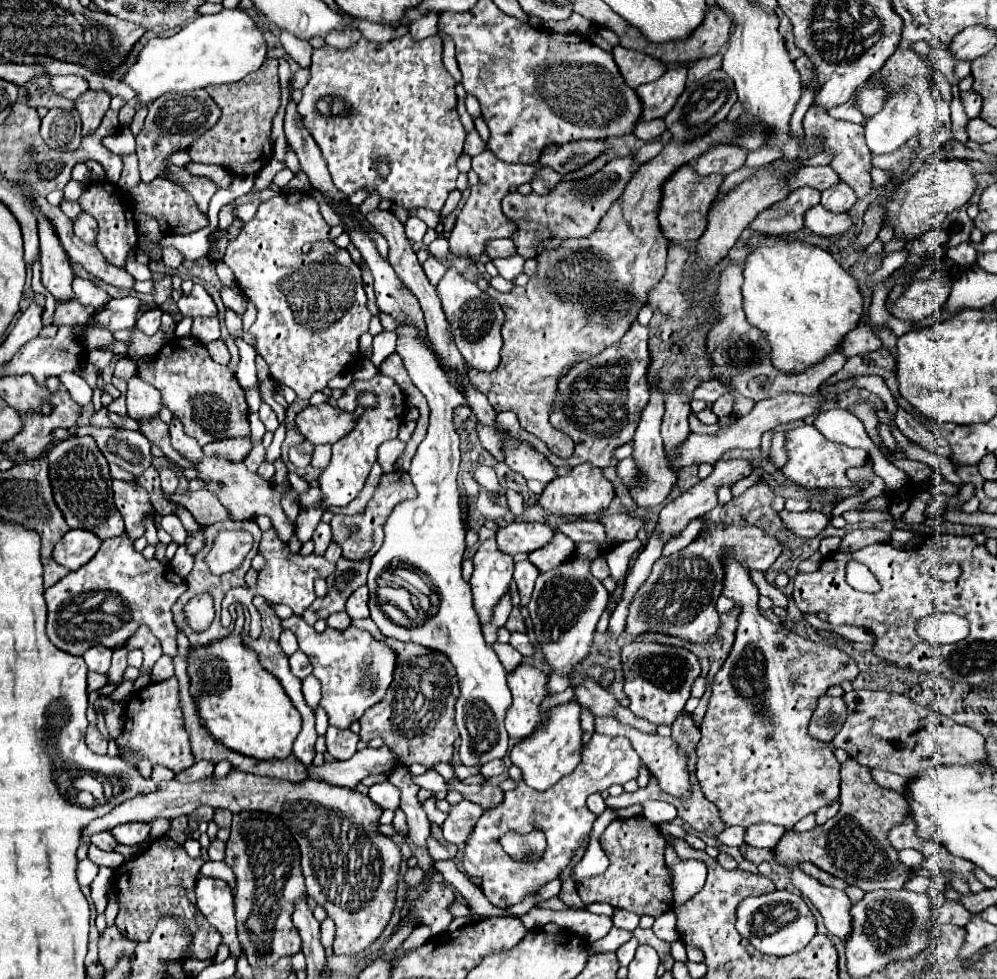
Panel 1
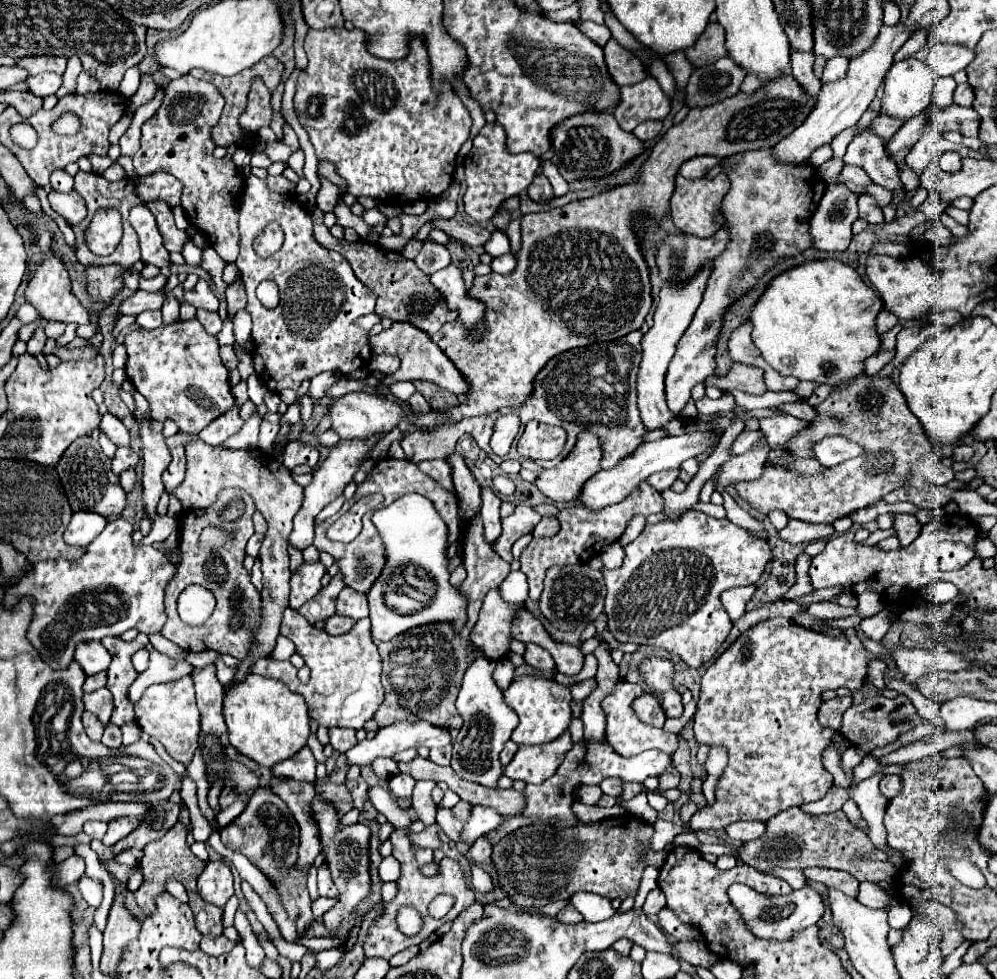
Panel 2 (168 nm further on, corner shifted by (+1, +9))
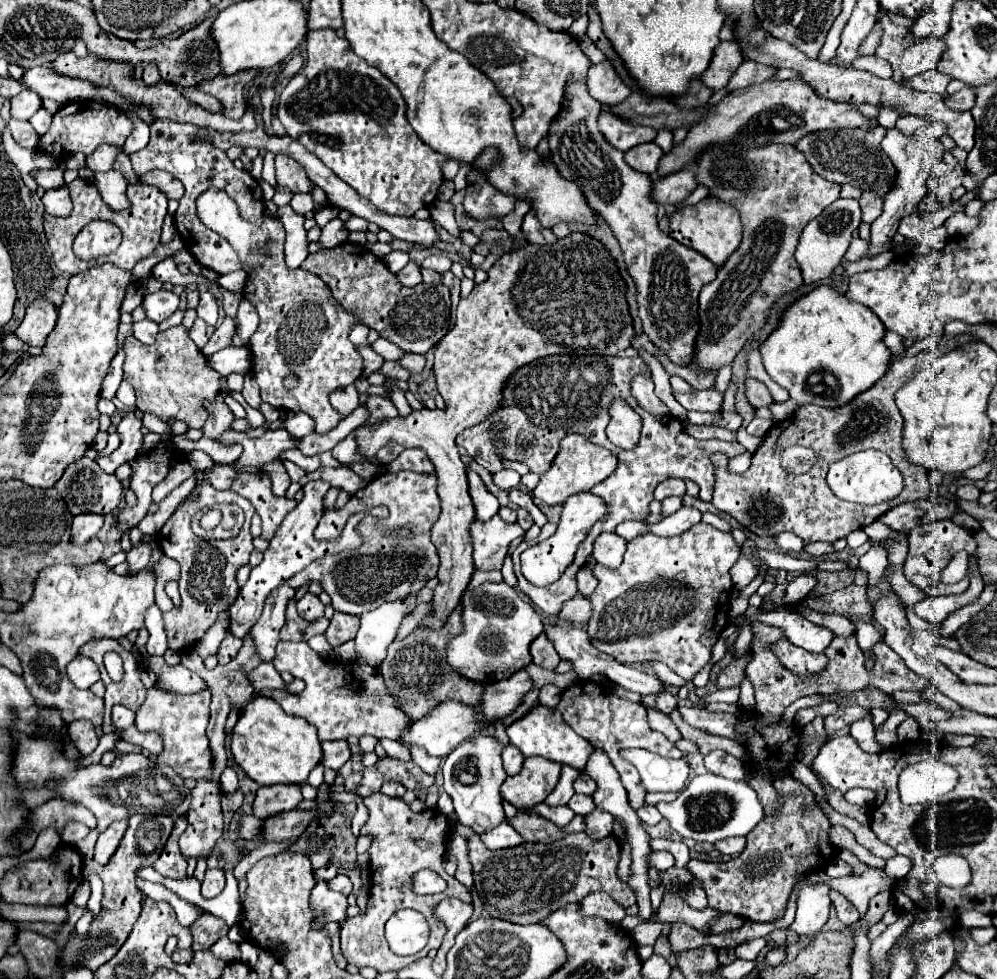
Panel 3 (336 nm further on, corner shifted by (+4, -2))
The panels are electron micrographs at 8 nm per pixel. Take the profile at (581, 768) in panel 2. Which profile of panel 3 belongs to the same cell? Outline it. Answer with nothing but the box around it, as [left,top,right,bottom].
[621,749,690,792]

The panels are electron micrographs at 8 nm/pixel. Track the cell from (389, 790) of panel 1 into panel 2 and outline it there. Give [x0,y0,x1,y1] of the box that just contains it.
[371,759,399,781]

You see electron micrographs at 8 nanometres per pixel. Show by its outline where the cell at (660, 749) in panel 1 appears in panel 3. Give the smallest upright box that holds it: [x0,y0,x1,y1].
[558,680,682,810]

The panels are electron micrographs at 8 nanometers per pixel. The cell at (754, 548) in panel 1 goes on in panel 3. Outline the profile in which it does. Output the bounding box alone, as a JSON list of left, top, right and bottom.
[588,522,740,682]

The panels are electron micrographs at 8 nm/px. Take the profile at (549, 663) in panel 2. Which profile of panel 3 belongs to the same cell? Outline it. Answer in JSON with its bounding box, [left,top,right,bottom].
[540,684,560,708]

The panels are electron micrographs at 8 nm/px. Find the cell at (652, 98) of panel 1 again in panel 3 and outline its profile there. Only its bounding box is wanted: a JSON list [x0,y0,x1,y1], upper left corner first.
[598,112,656,152]

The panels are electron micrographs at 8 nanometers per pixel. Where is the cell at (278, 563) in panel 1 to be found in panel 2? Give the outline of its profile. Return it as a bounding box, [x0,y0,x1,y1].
[289,563,325,609]

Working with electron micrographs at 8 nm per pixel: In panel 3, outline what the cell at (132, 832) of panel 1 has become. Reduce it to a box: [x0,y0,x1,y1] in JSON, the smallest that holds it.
[94,820,128,864]

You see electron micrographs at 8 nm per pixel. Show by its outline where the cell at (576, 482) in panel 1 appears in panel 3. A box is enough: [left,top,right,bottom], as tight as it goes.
[532,434,618,504]

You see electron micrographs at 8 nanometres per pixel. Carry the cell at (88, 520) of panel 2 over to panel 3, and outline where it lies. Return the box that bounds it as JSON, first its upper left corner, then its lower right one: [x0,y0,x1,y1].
[72,514,104,546]

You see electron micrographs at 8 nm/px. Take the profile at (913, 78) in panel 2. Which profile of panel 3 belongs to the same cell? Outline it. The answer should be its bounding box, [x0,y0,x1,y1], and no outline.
[900,36,946,78]

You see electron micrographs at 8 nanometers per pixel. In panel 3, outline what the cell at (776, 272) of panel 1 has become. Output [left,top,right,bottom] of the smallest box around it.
[760,286,894,420]

